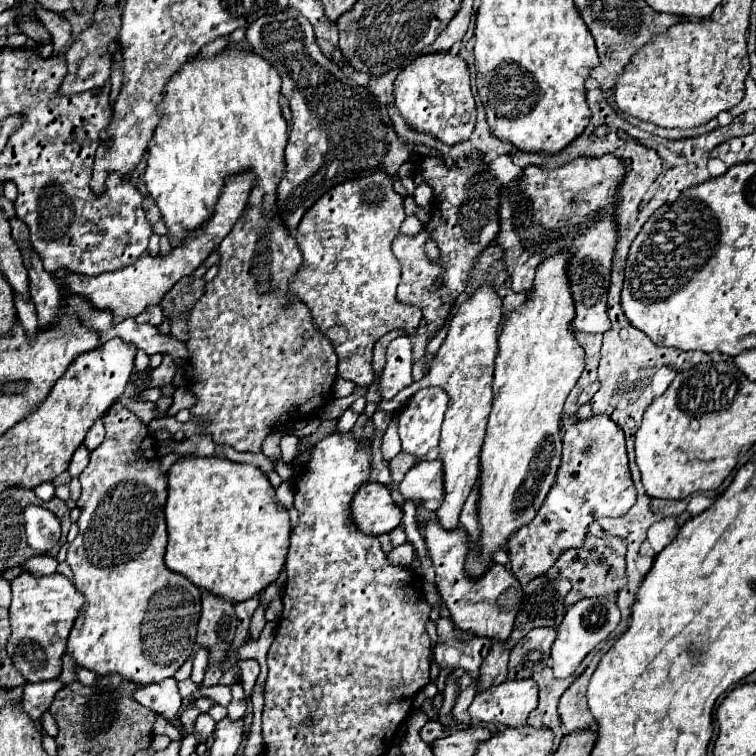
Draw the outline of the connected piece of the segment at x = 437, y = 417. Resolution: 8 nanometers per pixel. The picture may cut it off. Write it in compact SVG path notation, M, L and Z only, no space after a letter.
M427 387L419 389L413 397L409 397L403 405L403 409L397 413L397 423L399 423L399 437L401 437L401 451L413 455L417 461L423 461L429 449L437 447L439 443L439 431L441 431L441 421L447 409L449 397L443 389L439 387Z

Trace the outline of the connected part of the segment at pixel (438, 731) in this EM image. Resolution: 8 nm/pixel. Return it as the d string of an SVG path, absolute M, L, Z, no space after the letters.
M427 721L427 725L421 729L419 735L421 735L421 739L423 739L425 743L431 743L431 741L439 739L445 731L447 731L447 729L445 729L443 723L439 723L439 721Z

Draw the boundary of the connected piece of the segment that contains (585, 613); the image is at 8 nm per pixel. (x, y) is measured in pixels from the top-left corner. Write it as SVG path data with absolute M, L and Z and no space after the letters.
M591 597L591 599L583 599L579 603L575 603L565 613L565 617L557 629L557 639L551 649L553 675L557 679L569 677L579 667L579 663L585 659L585 655L589 651L593 651L603 639L609 637L609 633L617 627L617 623L619 623L619 609L617 609L615 601L609 597L597 597L597 599Z

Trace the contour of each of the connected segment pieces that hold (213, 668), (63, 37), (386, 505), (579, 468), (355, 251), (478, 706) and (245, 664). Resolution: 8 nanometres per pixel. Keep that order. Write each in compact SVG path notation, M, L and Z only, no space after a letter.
M203 591L201 617L197 625L197 645L211 651L211 661L203 679L203 687L211 687L221 681L223 673L221 669L217 669L217 665L225 659L225 651L229 649L235 635L235 625L237 617L233 611L233 603L209 591Z
M37 5L37 19L47 27L47 31L51 33L53 53L51 57L56 57L61 47L65 47L69 43L69 23L65 19L59 19L57 13L51 13L47 9L41 9Z
M363 483L351 499L351 521L367 535L389 533L401 523L403 511L381 483Z
M563 417L563 429L565 441L561 465L557 471L557 479L549 489L549 495L545 497L541 513L537 513L535 521L531 521L531 525L527 525L525 529L519 529L519 533L515 533L515 537L511 537L511 541L507 543L507 551L511 555L511 571L521 585L527 585L537 575L543 575L557 561L561 551L583 545L587 527L597 517L621 517L637 499L637 491L629 473L623 431L609 417L591 417L587 421L579 421L577 417Z
M379 171L333 187L303 215L299 227L293 231L303 253L303 263L299 273L291 279L291 289L301 301L307 303L315 325L333 343L339 357L339 377L349 379L359 387L369 387L375 381L375 371L371 365L375 341L393 329L403 329L407 337L415 337L421 321L419 309L403 305L395 299L399 261L391 251L391 243L399 235L403 219L403 197L393 189L393 177L389 177L385 171Z
M505 681L483 693L477 693L469 705L473 721L503 723L507 727L523 727L529 713L537 707L535 681Z
M255 659L239 661L239 669L241 669L241 687L245 691L245 701L249 701L253 687L255 687L255 681L259 677L259 663Z

